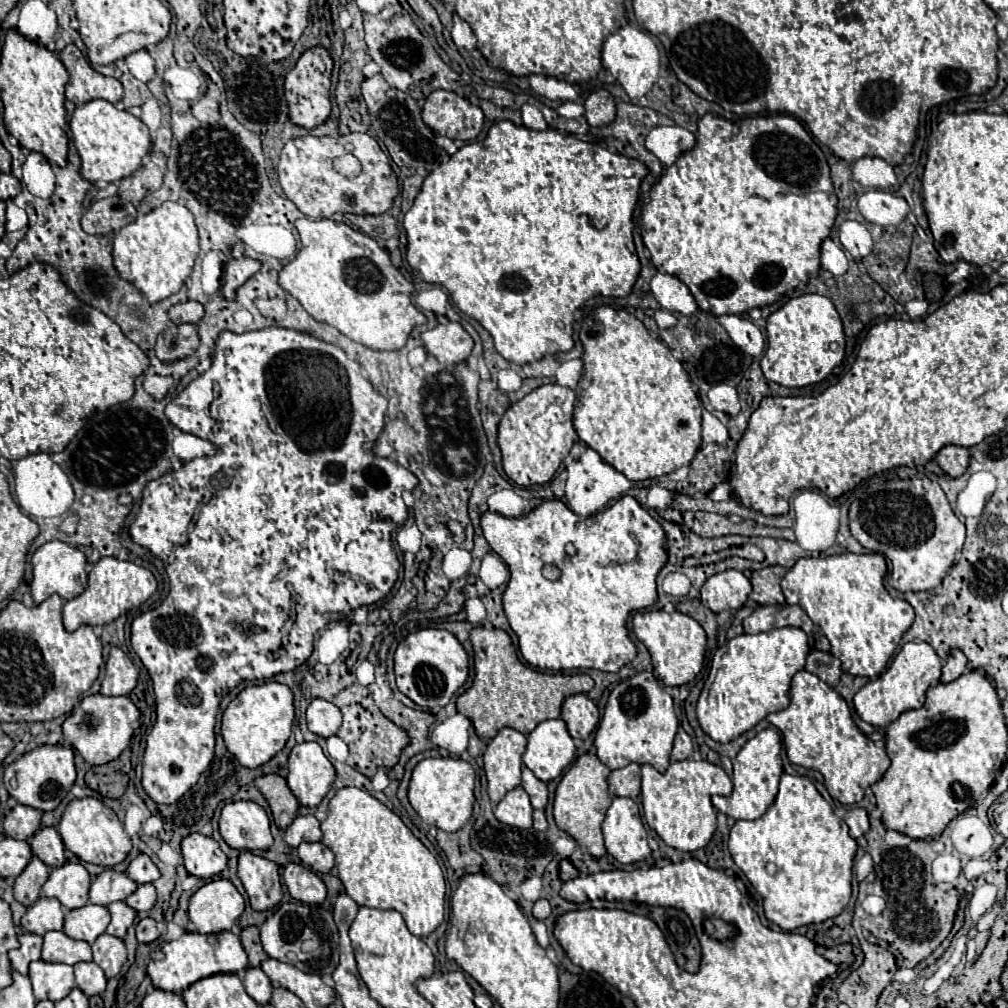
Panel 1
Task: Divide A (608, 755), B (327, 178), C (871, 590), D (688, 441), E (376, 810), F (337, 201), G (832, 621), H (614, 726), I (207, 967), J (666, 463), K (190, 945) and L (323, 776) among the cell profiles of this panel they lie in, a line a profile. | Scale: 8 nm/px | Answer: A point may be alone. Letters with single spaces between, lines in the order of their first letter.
A H
B F
C G
D J
E
I K
L

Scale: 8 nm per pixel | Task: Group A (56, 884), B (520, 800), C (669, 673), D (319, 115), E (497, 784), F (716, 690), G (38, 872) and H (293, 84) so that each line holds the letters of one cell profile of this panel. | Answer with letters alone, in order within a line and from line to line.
A
B
C
D H
E
F
G

